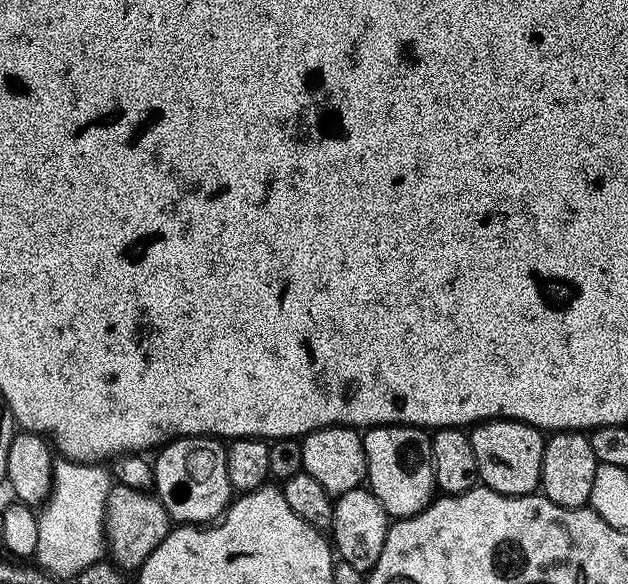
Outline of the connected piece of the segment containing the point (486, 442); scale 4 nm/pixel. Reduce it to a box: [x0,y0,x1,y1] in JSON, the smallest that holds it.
[471,420,545,496]

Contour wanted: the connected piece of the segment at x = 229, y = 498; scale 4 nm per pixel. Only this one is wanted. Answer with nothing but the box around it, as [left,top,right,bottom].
[151,436,234,526]

